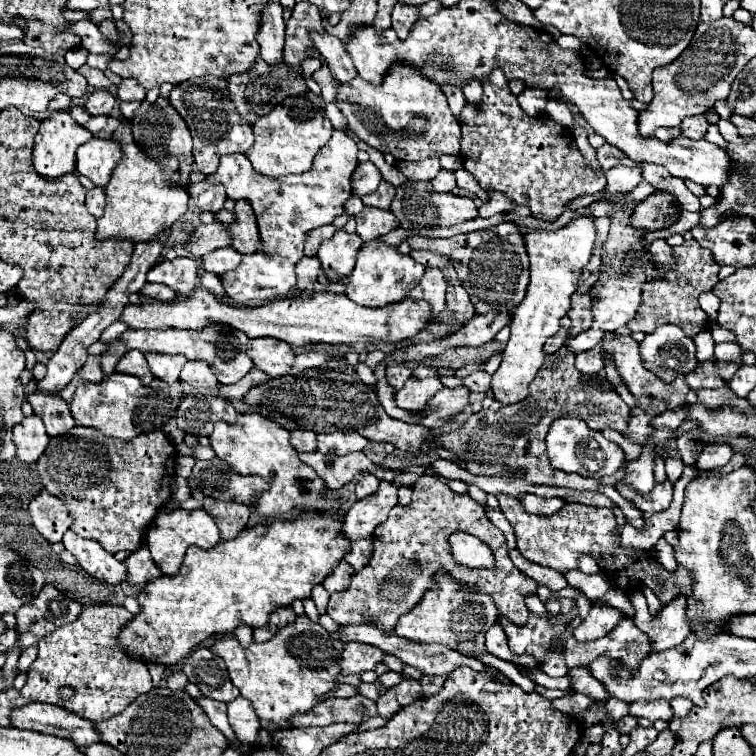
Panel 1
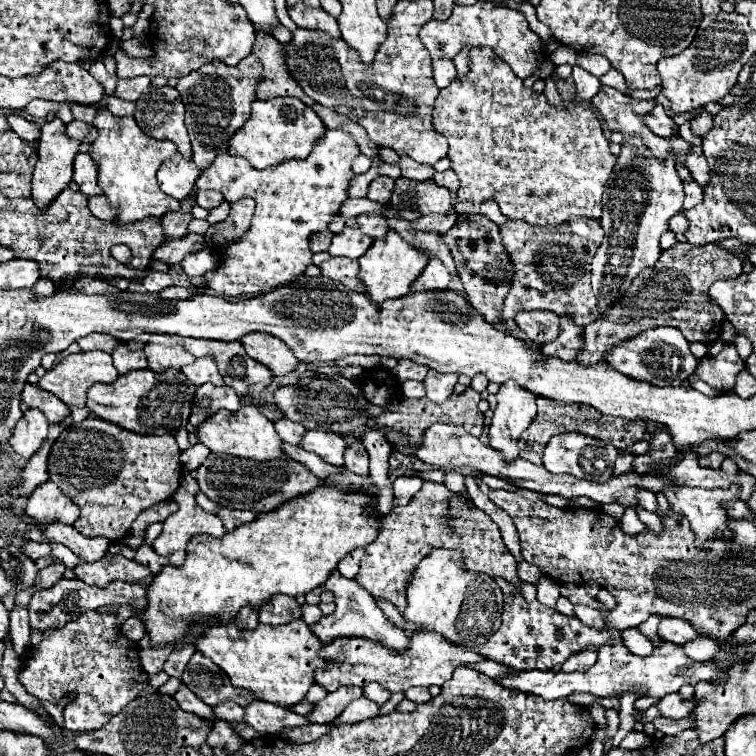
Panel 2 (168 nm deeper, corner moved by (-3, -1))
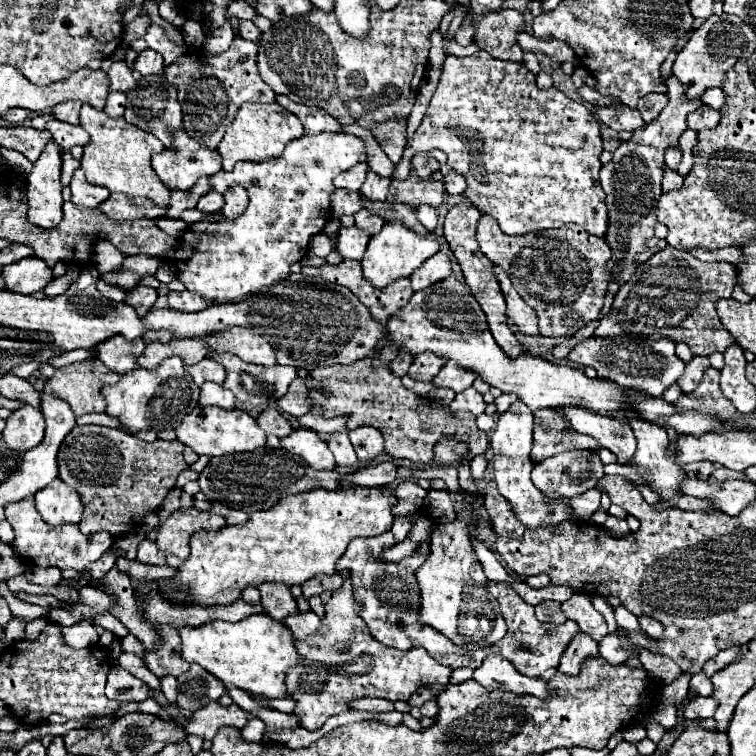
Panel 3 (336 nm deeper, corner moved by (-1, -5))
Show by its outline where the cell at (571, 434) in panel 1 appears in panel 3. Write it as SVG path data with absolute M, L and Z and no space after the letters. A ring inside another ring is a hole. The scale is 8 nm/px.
M568 450L534 464L532 470L532 482L546 496L578 496L590 488L596 488L602 476L604 476L604 464L598 452L594 450Z

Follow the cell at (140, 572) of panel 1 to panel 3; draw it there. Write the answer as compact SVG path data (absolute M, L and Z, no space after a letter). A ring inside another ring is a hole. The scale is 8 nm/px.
M142 540L140 546L138 546L138 562L144 562L144 564L166 564L166 558L164 558L164 552L158 550L158 546L150 540Z

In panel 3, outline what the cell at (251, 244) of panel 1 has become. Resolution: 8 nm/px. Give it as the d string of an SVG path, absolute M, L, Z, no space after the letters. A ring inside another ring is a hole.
M234 186L228 192L224 192L224 200L226 204L222 208L222 214L226 220L236 220L246 210L248 204L248 196L242 186Z

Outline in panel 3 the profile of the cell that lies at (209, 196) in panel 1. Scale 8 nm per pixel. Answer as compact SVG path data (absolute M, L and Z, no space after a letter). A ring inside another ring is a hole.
M214 190L198 200L198 210L202 212L220 212L222 206L224 206L224 196Z

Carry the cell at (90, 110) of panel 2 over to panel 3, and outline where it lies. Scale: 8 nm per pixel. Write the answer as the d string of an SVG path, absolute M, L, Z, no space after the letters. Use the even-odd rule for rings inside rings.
M70 100L70 102L62 102L58 106L52 108L52 114L62 120L62 122L68 122L68 124L74 124L78 126L80 120L78 120L78 114L80 114L80 108L82 104L78 104L78 100Z

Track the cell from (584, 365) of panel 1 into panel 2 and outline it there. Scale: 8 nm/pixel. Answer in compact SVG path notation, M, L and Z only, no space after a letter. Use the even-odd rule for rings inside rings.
M678 242L672 248L662 250L656 266L640 272L640 276L632 280L632 288L628 288L628 292L608 312L602 312L598 320L584 328L584 348L576 356L576 362L598 364L606 348L660 326L678 328L688 342L702 342L706 346L712 344L722 332L724 312L722 308L710 304L708 288L716 280L730 280L740 274L742 260L718 244L692 248L686 242Z

